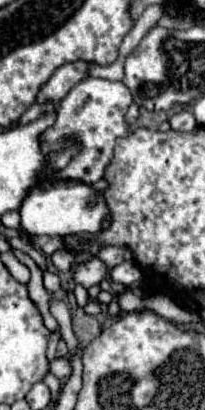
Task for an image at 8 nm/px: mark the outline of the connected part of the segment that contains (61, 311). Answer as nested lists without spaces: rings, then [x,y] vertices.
[[[50,299],[50,311],[52,311],[54,319],[56,319],[56,321],[58,321],[58,325],[60,325],[62,339],[66,341],[68,349],[74,353],[74,351],[76,351],[76,347],[78,347],[78,339],[76,339],[76,337],[74,337],[74,333],[72,333],[72,325],[70,325],[70,311],[68,311],[68,307],[66,307],[62,301],[54,301],[54,299]]]

